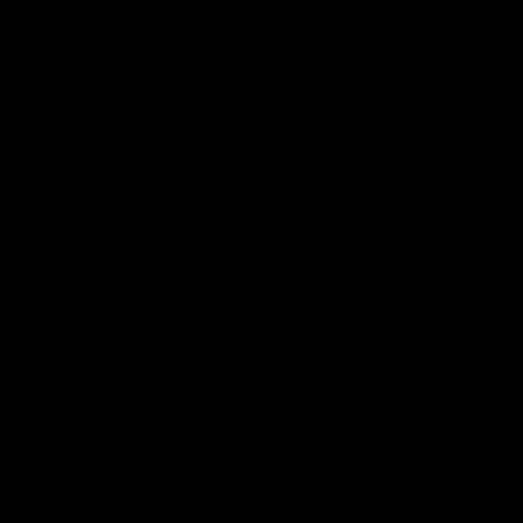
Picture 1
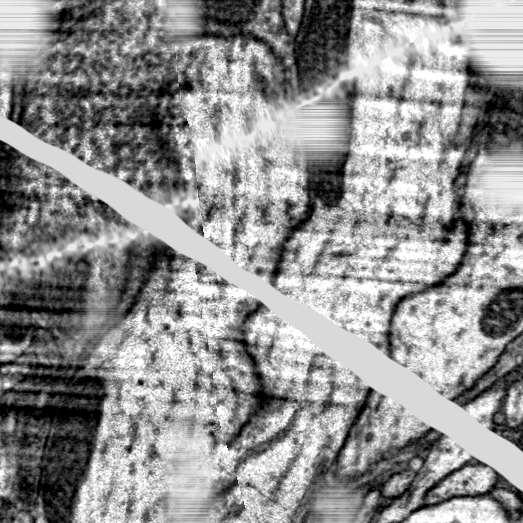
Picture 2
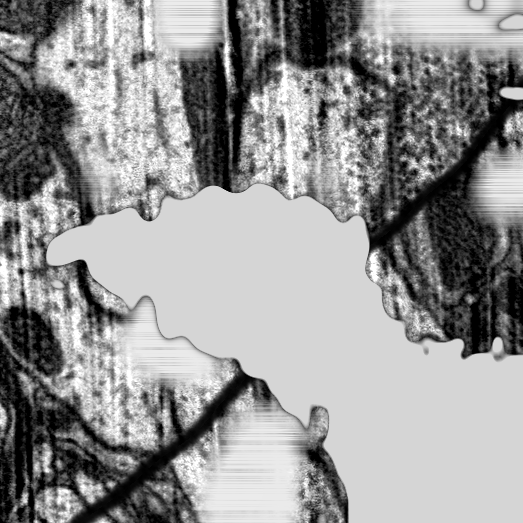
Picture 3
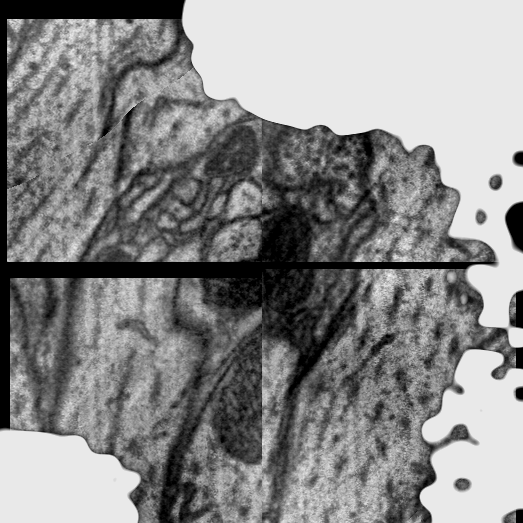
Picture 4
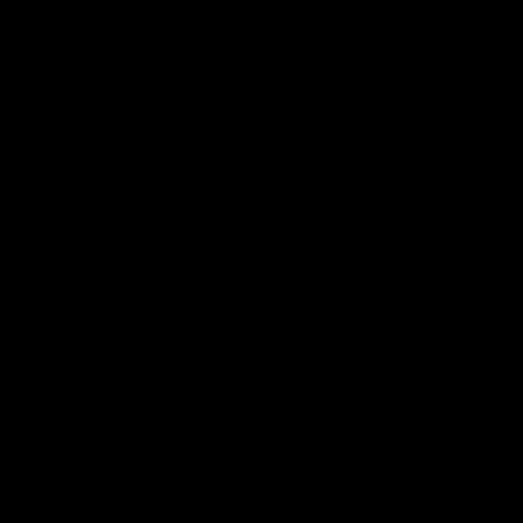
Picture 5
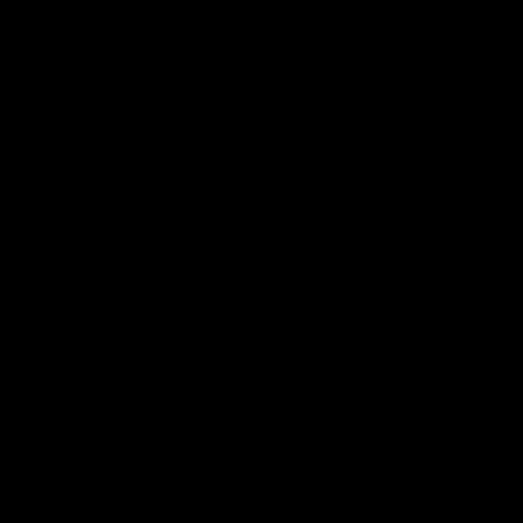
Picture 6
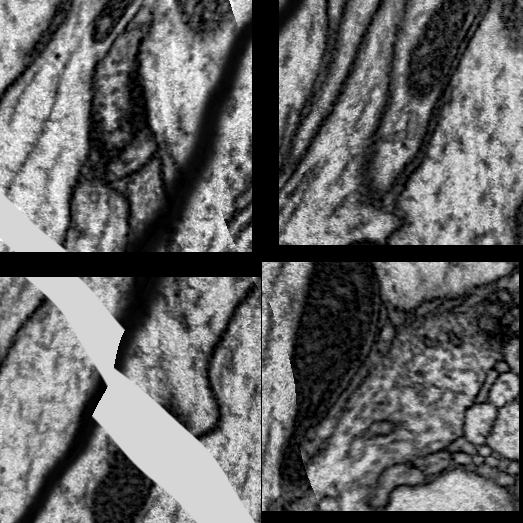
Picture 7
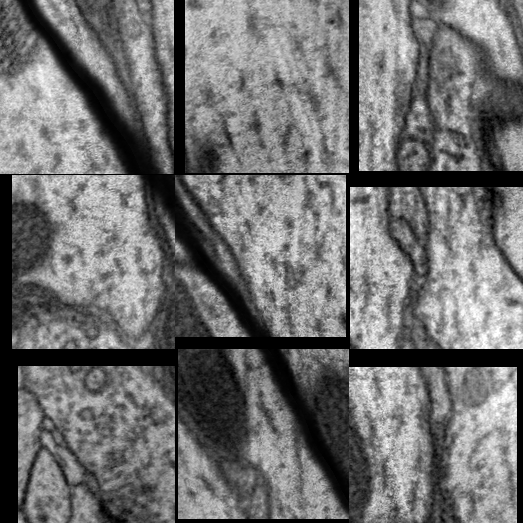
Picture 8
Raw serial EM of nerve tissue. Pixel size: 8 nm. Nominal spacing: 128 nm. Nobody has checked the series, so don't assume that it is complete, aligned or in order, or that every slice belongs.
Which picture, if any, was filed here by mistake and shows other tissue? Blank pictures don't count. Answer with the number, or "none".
none

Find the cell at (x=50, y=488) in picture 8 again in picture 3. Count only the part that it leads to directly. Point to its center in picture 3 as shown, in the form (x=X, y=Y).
(x=59, y=507)

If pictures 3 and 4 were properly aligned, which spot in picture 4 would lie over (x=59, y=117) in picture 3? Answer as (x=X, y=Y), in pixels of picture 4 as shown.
(x=205, y=398)

